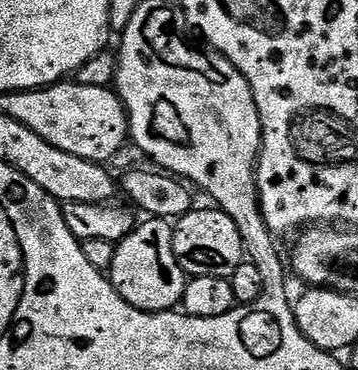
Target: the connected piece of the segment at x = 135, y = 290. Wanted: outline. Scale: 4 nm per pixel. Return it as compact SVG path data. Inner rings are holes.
M147 218L142 222L135 226L132 234L116 244L108 272L110 284L136 309L151 313L175 310L182 302L188 276L180 261L176 261L174 228L168 219Z

